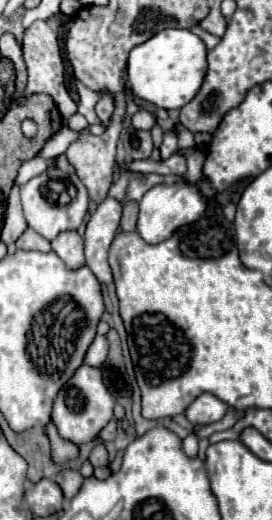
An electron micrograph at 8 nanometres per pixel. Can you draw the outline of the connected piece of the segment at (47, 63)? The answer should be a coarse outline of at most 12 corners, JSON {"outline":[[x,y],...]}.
{"outline":[[45,21],[25,29],[27,95],[45,93],[63,117],[77,105],[63,83],[57,33]]}

